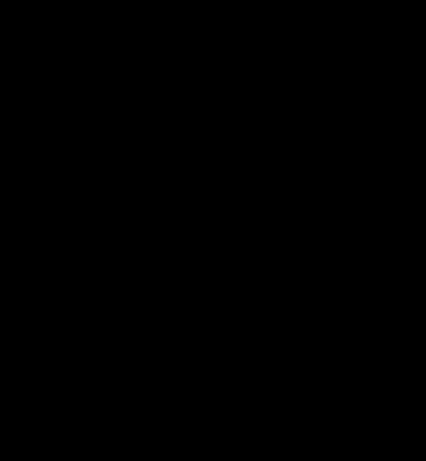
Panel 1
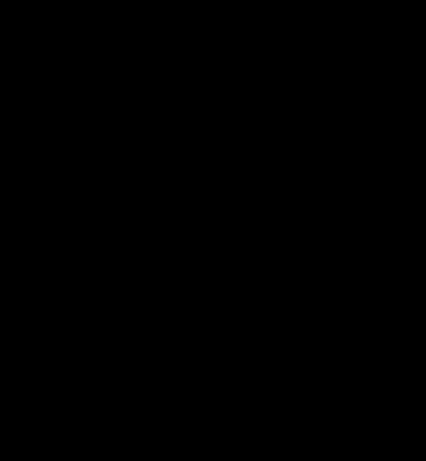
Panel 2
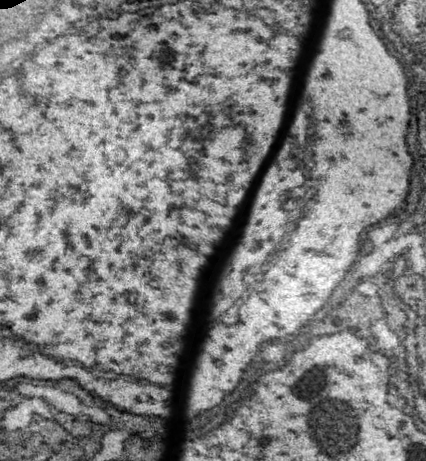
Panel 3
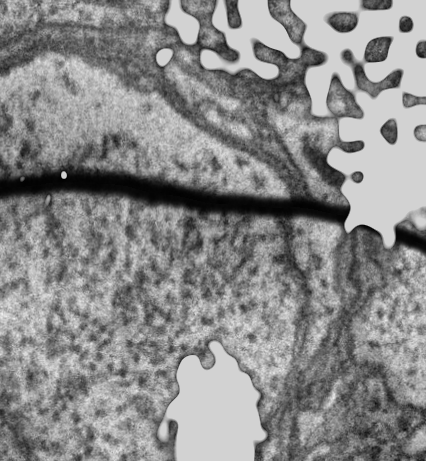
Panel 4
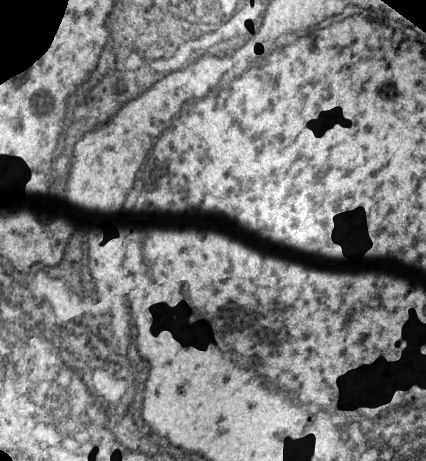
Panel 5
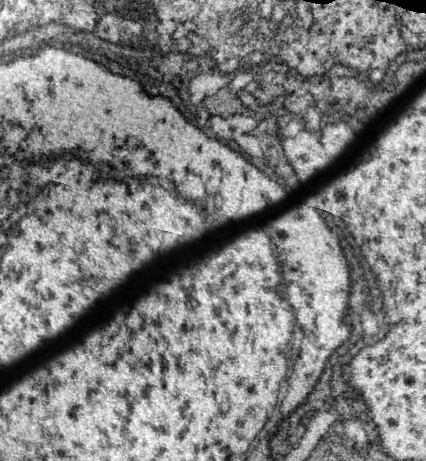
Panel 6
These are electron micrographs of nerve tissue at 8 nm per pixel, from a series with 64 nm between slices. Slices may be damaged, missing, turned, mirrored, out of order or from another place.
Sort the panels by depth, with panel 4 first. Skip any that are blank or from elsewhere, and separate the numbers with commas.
4, 6, 3, 5

